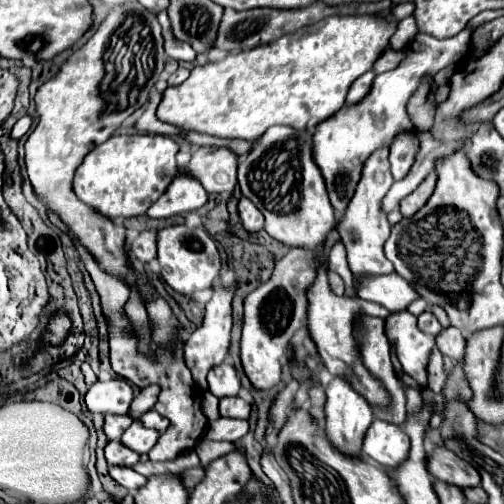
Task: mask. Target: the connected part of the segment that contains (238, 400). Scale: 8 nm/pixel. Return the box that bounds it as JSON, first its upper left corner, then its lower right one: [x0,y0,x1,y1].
[219,396,251,418]

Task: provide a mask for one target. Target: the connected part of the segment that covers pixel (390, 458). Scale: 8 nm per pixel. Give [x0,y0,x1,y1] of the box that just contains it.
[363,420,409,470]

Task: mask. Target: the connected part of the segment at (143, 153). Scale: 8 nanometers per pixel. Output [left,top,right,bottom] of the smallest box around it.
[73,134,179,220]

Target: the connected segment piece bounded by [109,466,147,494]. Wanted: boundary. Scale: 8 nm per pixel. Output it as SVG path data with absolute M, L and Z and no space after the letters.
M111 466L109 474L113 480L117 480L121 486L125 486L131 494L135 494L141 486L147 484L147 478L139 472L135 472L133 468L125 468L125 466Z

